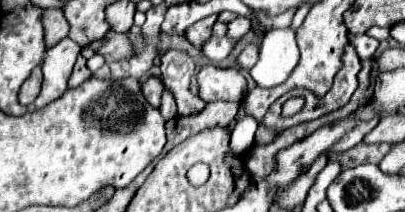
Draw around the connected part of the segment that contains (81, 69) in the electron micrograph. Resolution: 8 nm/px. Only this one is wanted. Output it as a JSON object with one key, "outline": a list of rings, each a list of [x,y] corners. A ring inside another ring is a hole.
{"outline":[[[78,58],[76,60],[76,66],[74,66],[74,72],[72,72],[72,76],[70,76],[70,80],[68,80],[68,86],[70,88],[74,88],[74,86],[78,86],[78,84],[82,84],[88,76],[92,76],[92,72],[88,70],[88,66],[86,66],[86,58]]]}

